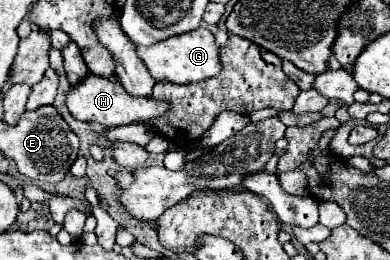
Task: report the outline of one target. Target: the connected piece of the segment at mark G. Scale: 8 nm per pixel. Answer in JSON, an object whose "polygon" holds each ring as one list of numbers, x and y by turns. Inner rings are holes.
{"polygon":[[198,28,188,34,168,38,164,42,158,42,156,46,148,46,148,48,138,46,138,56,146,64,152,78,158,82,168,80,174,84,192,84,192,82,200,82,206,78,214,78,216,74,222,72,220,46,216,44,214,34,206,28]]}

